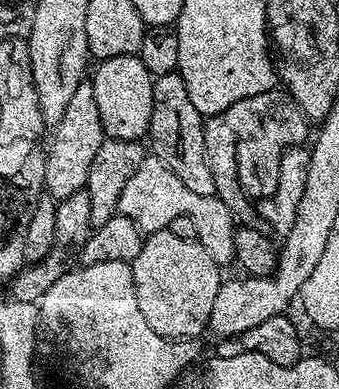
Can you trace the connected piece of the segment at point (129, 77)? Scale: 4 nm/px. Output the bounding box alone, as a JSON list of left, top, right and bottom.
[89,55,155,141]

